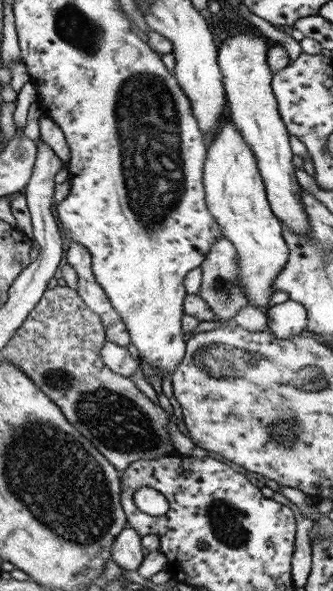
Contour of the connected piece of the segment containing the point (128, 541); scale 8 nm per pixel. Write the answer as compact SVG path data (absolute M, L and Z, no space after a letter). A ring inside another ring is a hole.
M125 525L112 542L111 561L122 570L136 571L143 560L140 538L135 529Z

